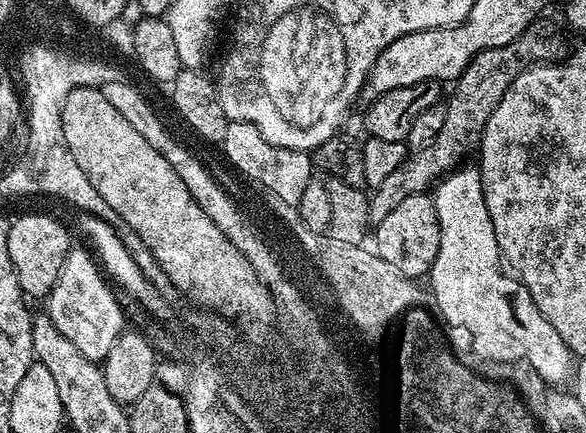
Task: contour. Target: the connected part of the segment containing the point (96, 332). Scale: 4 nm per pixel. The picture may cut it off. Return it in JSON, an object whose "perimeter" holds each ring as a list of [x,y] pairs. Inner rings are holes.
{"perimeter":[[[69,249],[64,263],[58,268],[58,278],[54,280],[52,291],[46,296],[46,312],[50,320],[54,320],[54,328],[58,328],[58,332],[62,332],[62,336],[66,336],[66,340],[70,340],[70,344],[74,344],[78,352],[82,352],[82,356],[103,360],[110,346],[126,330],[124,314],[116,299],[117,291],[102,273],[96,258],[87,249],[79,249]]]}

